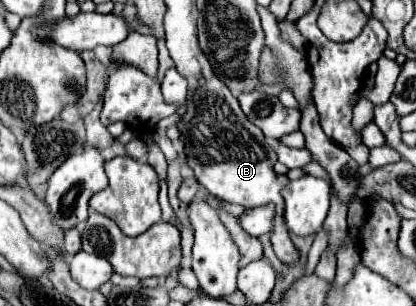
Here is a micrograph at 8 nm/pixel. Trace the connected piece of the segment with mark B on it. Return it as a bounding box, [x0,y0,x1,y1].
[177,78,299,264]

